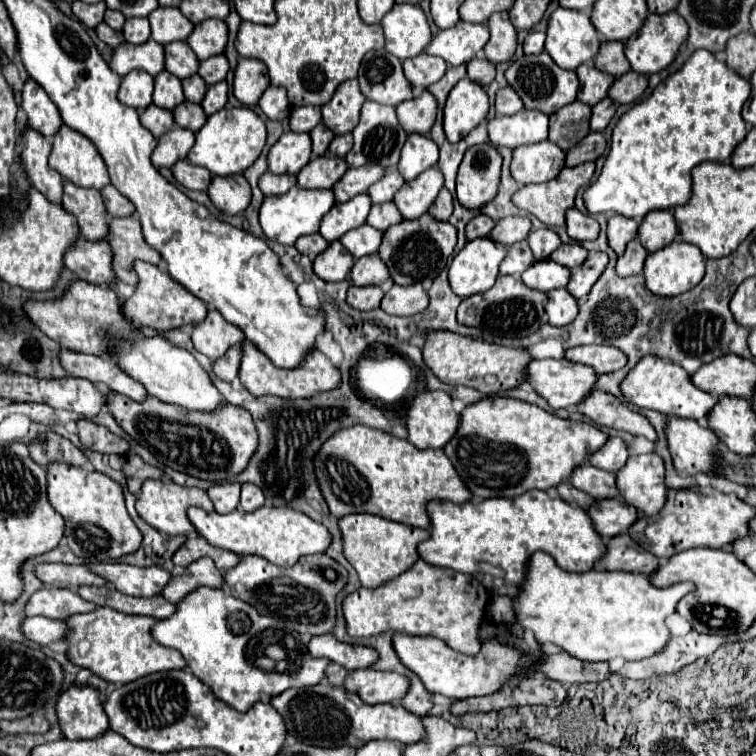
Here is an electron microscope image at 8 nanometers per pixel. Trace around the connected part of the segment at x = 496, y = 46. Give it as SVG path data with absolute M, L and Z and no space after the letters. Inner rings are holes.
M494 13L488 19L490 39L484 45L486 59L490 63L508 61L516 51L516 29L508 19L508 13Z

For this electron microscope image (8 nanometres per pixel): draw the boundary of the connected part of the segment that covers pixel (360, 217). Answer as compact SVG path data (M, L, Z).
M366 193L356 195L356 197L352 197L346 203L336 203L330 209L330 213L326 213L322 217L322 223L320 223L320 231L318 233L322 233L322 237L328 243L340 239L346 231L356 229L358 225L364 225L366 223L370 205L372 205L372 201L370 201L370 197Z

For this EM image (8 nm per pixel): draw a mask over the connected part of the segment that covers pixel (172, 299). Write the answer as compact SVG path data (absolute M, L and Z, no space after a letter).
M136 261L134 269L140 277L140 283L136 287L136 293L124 301L124 313L138 325L146 327L156 327L158 331L168 331L168 329L178 329L180 325L196 325L200 323L202 317L206 317L208 307L200 299L196 299L190 291L186 291L180 283L170 279L166 271L162 271L156 265L150 265L146 261Z

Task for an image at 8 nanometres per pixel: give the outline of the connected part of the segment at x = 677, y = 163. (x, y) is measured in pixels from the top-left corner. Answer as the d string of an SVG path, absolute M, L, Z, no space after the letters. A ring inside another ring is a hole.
M696 49L694 55L692 55L676 73L672 73L670 77L666 77L666 79L650 93L650 97L642 99L640 103L636 103L630 111L626 111L626 113L620 117L620 121L616 123L616 127L614 127L614 131L612 131L612 145L610 145L608 157L606 157L606 161L604 161L604 167L602 167L600 175L598 175L598 179L584 191L584 205L586 205L586 209L588 209L590 213L618 213L618 215L632 217L632 219L640 221L642 215L646 215L646 213L650 213L650 211L654 211L654 209L674 209L674 207L678 207L678 205L684 205L684 203L690 199L690 195L692 195L692 181L690 181L690 171L692 171L692 167L696 167L696 165L702 163L702 161L728 161L730 155L732 155L732 151L734 151L734 147L746 137L748 131L746 131L746 123L744 123L740 111L742 111L742 105L746 103L748 97L750 97L750 83L748 83L746 79L742 79L738 73L734 73L726 63L716 61L716 57L714 57L710 51L706 51L706 49Z

